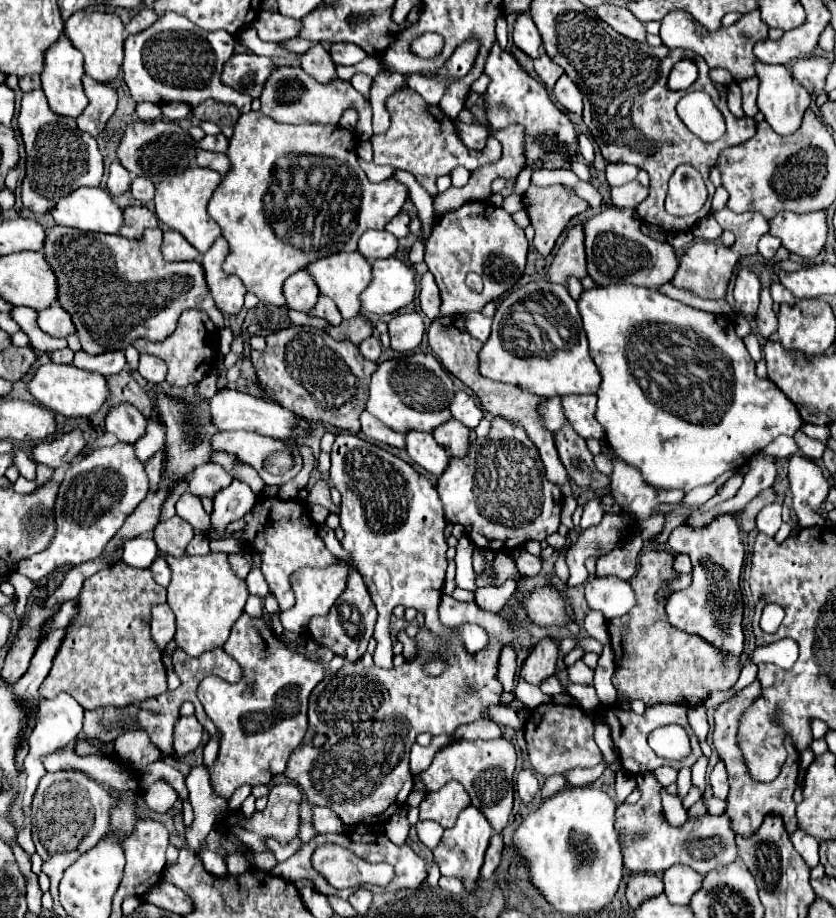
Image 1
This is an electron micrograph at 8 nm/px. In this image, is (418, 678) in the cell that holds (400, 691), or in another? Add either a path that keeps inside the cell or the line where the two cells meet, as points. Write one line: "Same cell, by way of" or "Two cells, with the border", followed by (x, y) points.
Same cell, by way of (407, 682)

